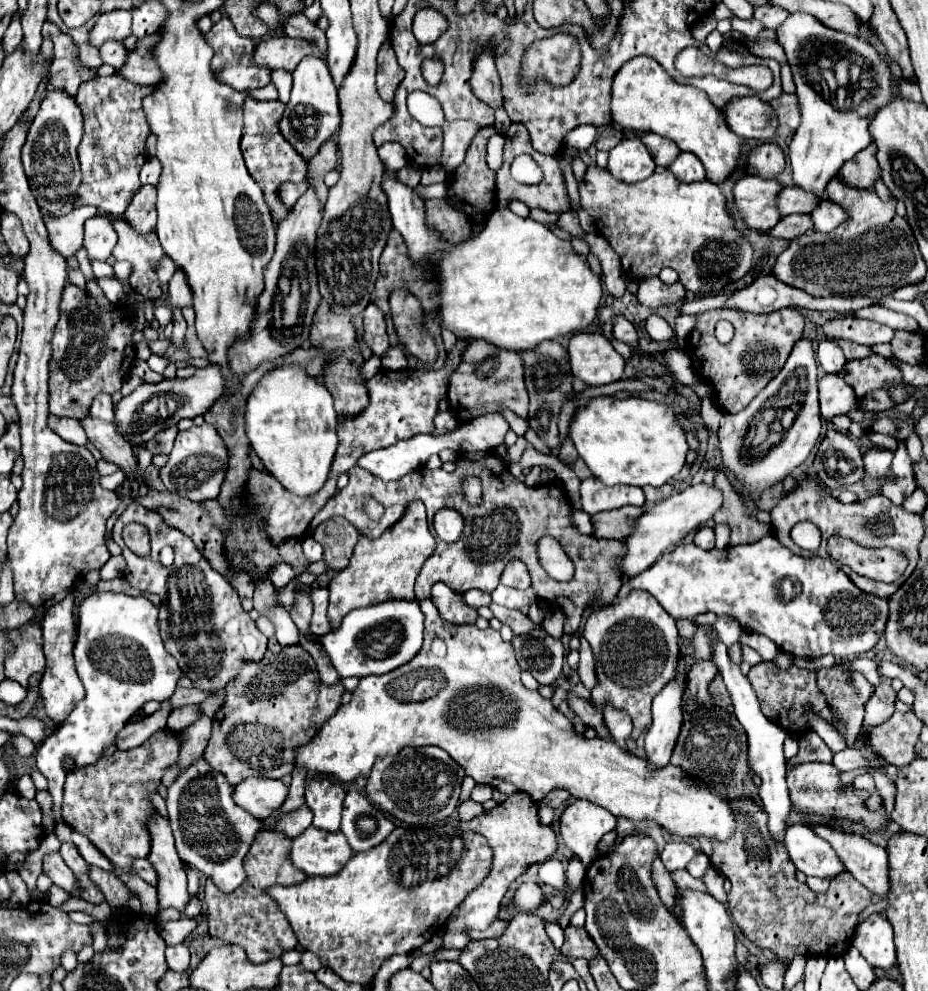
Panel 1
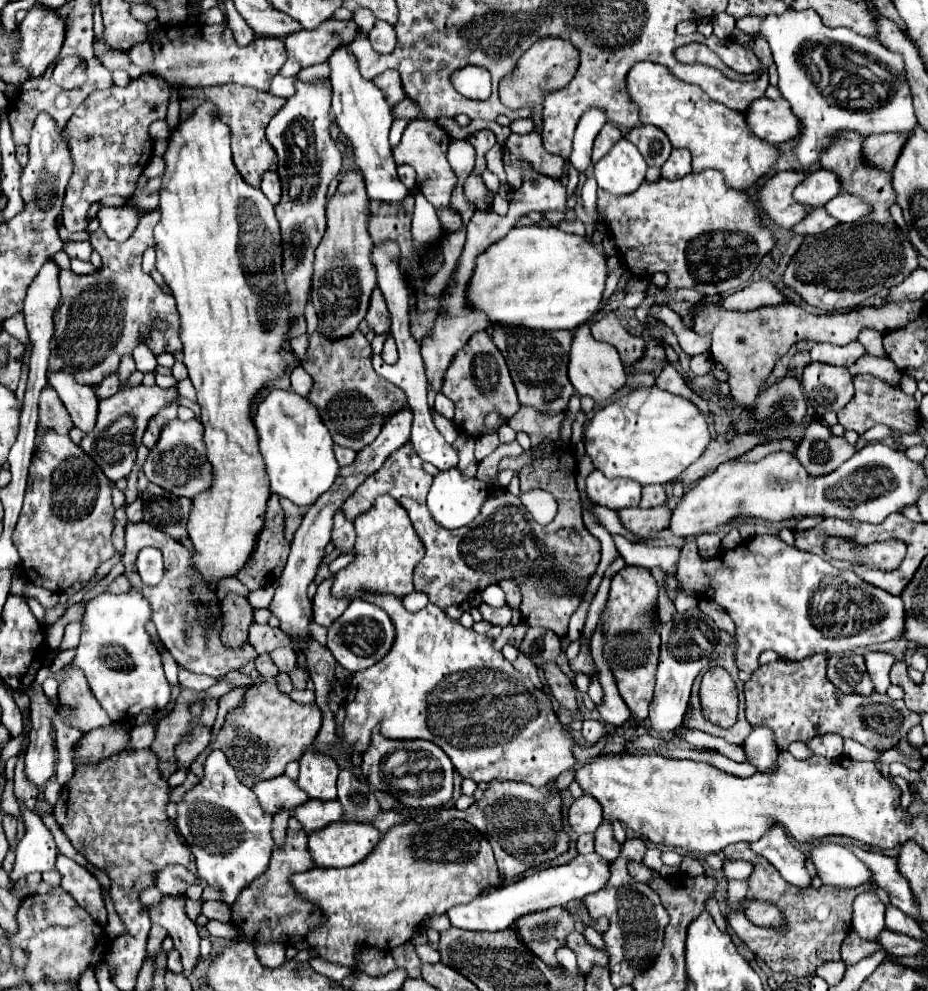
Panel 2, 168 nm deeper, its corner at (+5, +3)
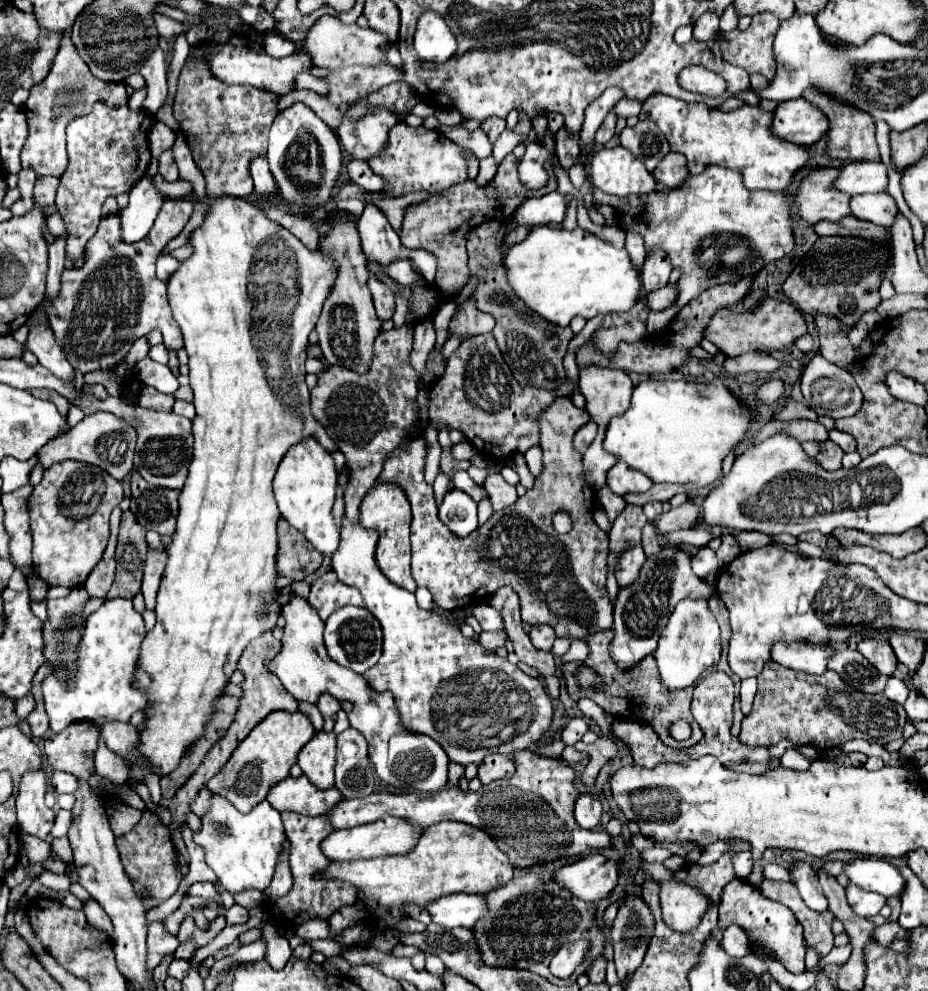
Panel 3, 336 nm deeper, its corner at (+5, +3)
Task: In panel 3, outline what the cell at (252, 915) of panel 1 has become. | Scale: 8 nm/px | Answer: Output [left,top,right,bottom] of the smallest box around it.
[270,812,356,926]

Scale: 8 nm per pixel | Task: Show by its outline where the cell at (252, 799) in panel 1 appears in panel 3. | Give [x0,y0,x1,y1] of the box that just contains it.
[266,776,342,816]

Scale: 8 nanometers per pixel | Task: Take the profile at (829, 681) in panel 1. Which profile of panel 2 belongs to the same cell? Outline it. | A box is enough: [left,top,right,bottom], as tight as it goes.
[828,654,874,694]

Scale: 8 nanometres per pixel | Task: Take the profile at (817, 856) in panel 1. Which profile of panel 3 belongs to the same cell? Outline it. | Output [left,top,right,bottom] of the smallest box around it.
[842,858,904,898]

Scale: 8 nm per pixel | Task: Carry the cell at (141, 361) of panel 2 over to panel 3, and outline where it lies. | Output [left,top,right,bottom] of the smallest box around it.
[136,356,178,394]

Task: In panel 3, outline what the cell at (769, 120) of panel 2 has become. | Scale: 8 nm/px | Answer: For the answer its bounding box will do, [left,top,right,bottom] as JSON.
[770,98,826,146]

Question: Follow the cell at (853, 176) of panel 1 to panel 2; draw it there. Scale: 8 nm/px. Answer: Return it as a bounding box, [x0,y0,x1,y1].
[864,132,912,172]

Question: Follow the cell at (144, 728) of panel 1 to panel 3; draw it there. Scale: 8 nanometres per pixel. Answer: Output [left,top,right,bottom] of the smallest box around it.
[44,722,100,780]

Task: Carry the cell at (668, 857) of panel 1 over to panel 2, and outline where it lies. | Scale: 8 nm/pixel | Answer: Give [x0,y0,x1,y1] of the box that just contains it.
[642,848,662,870]

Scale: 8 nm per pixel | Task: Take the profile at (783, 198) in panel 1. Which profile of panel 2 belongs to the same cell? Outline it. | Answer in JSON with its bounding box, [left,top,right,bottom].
[794,170,842,206]

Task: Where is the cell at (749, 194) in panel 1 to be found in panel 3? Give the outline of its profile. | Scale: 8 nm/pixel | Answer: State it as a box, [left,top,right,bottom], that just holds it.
[794,168,850,224]

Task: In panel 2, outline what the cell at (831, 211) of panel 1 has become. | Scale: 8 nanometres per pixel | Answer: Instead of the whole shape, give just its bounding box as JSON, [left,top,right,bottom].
[826,194,874,222]

